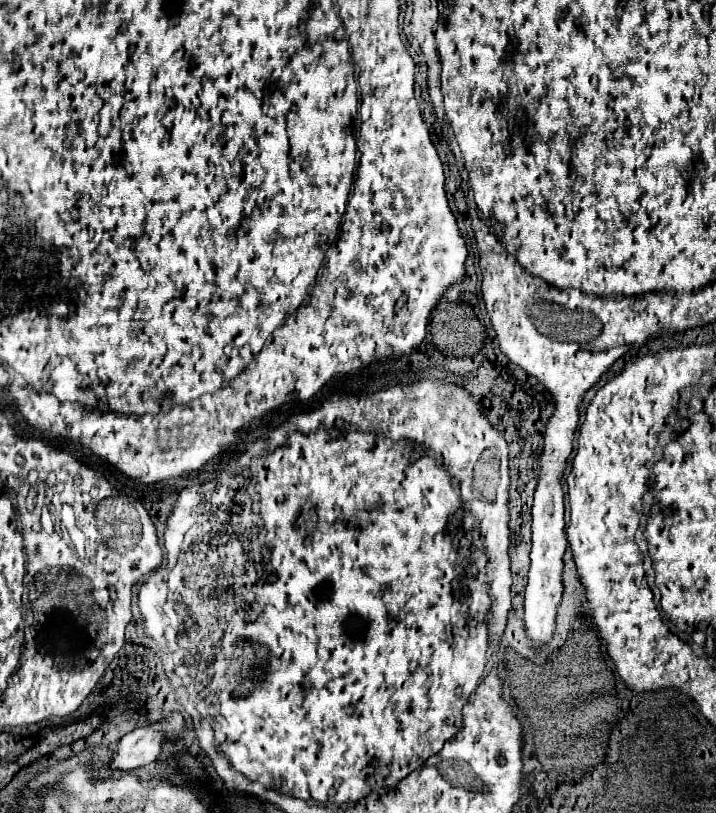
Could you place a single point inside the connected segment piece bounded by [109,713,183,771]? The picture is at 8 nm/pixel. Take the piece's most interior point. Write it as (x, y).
(142, 746)

